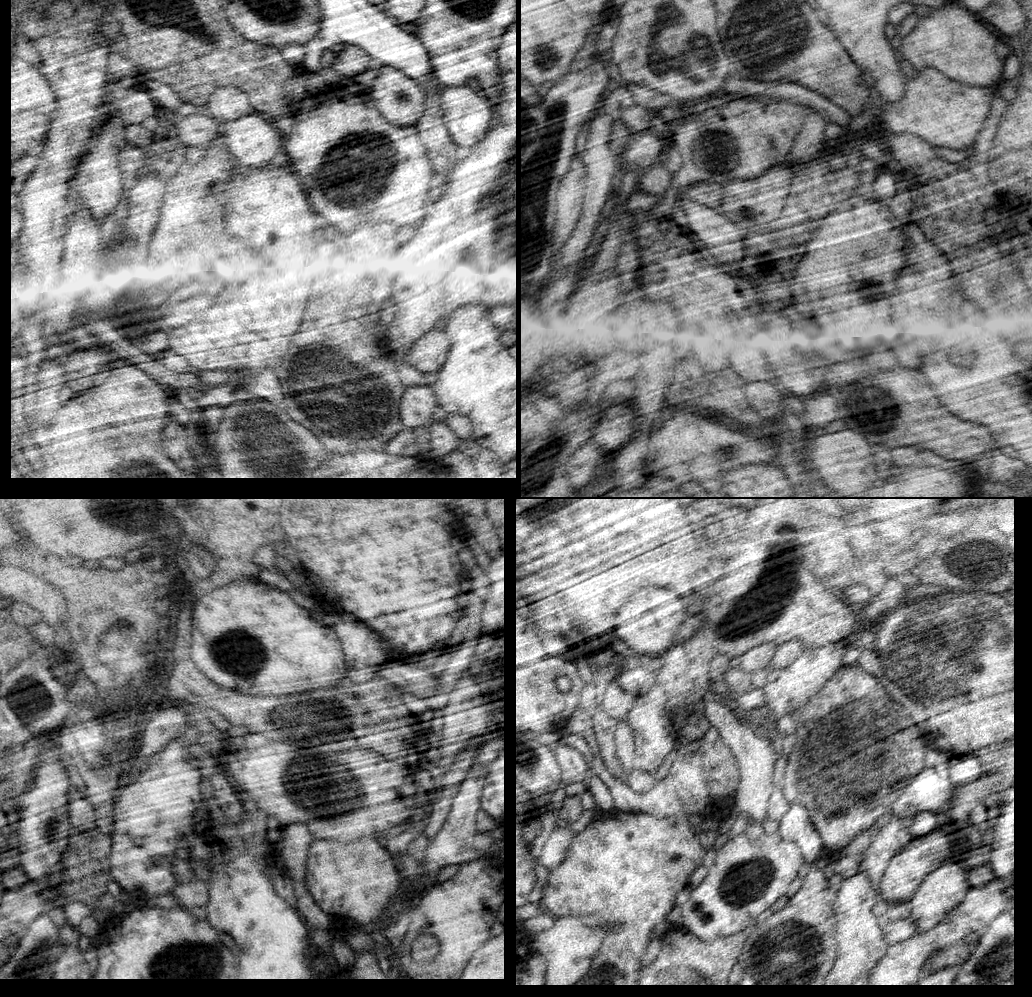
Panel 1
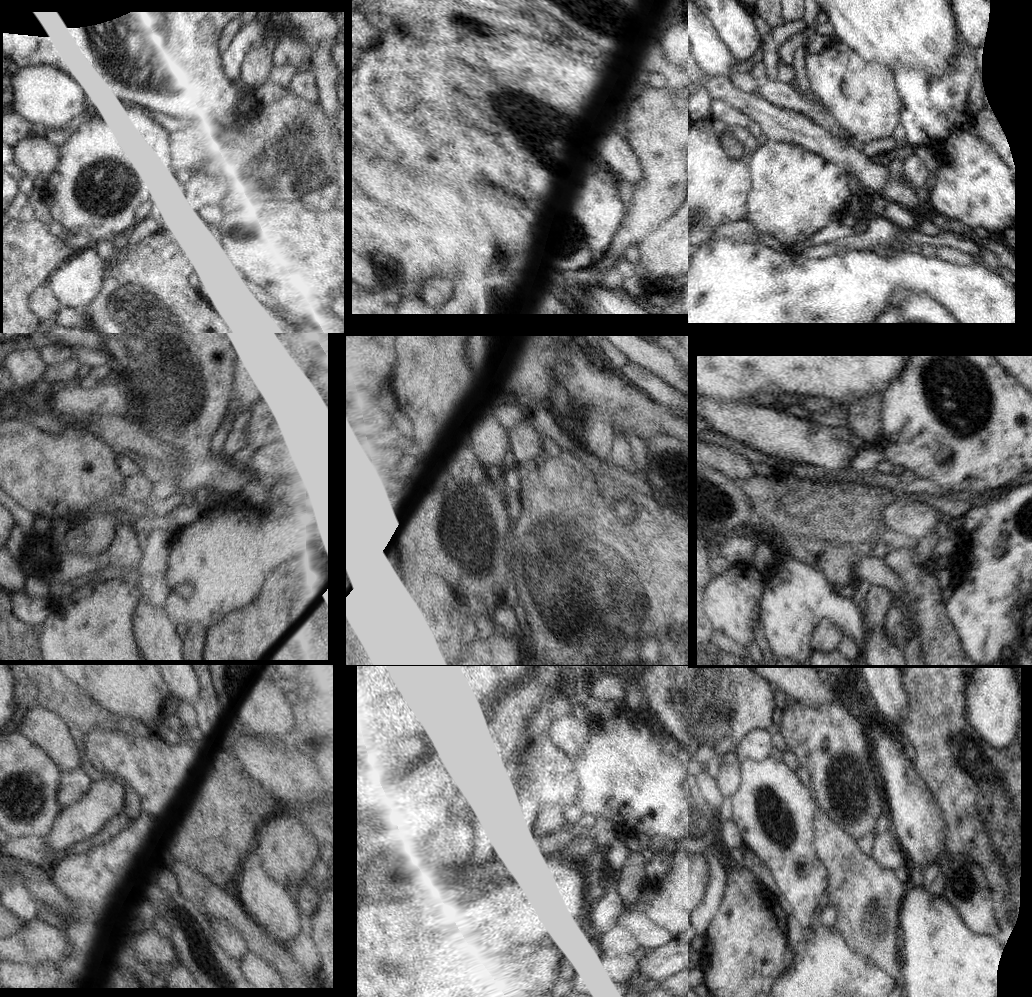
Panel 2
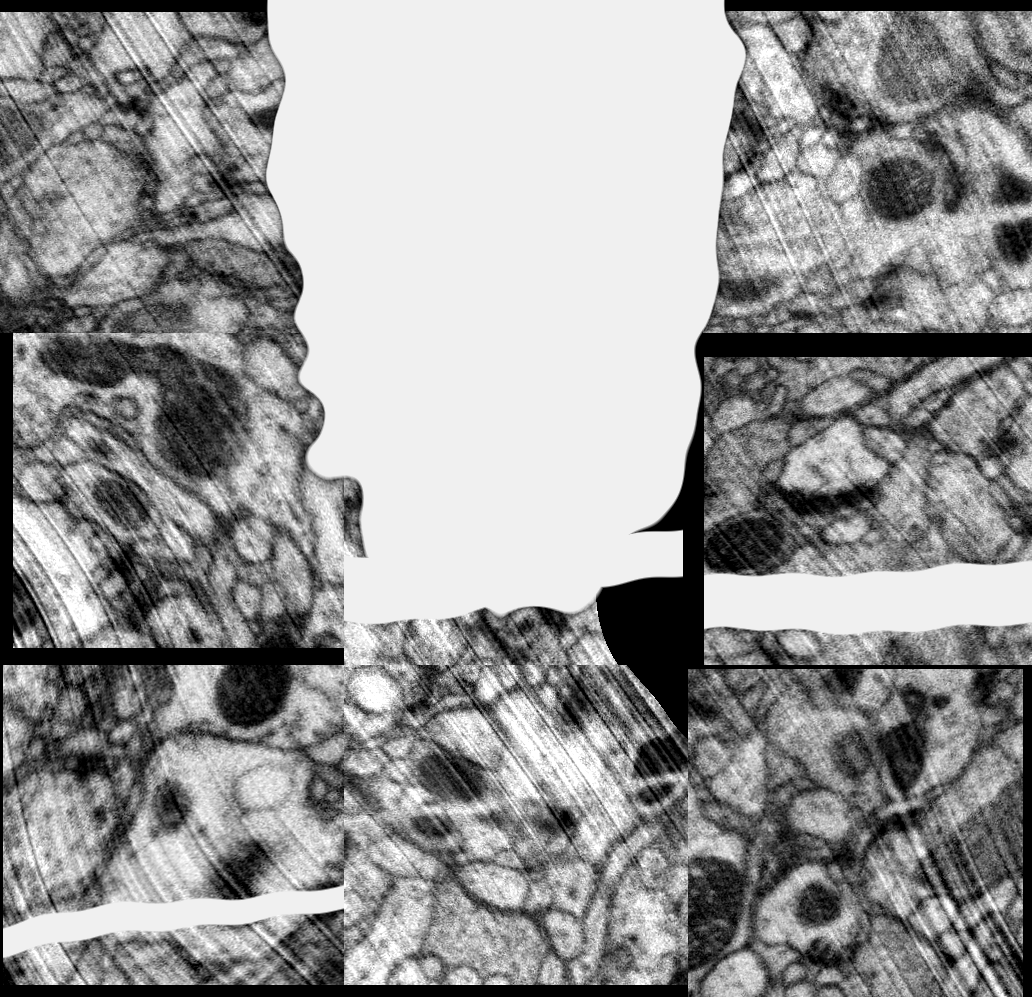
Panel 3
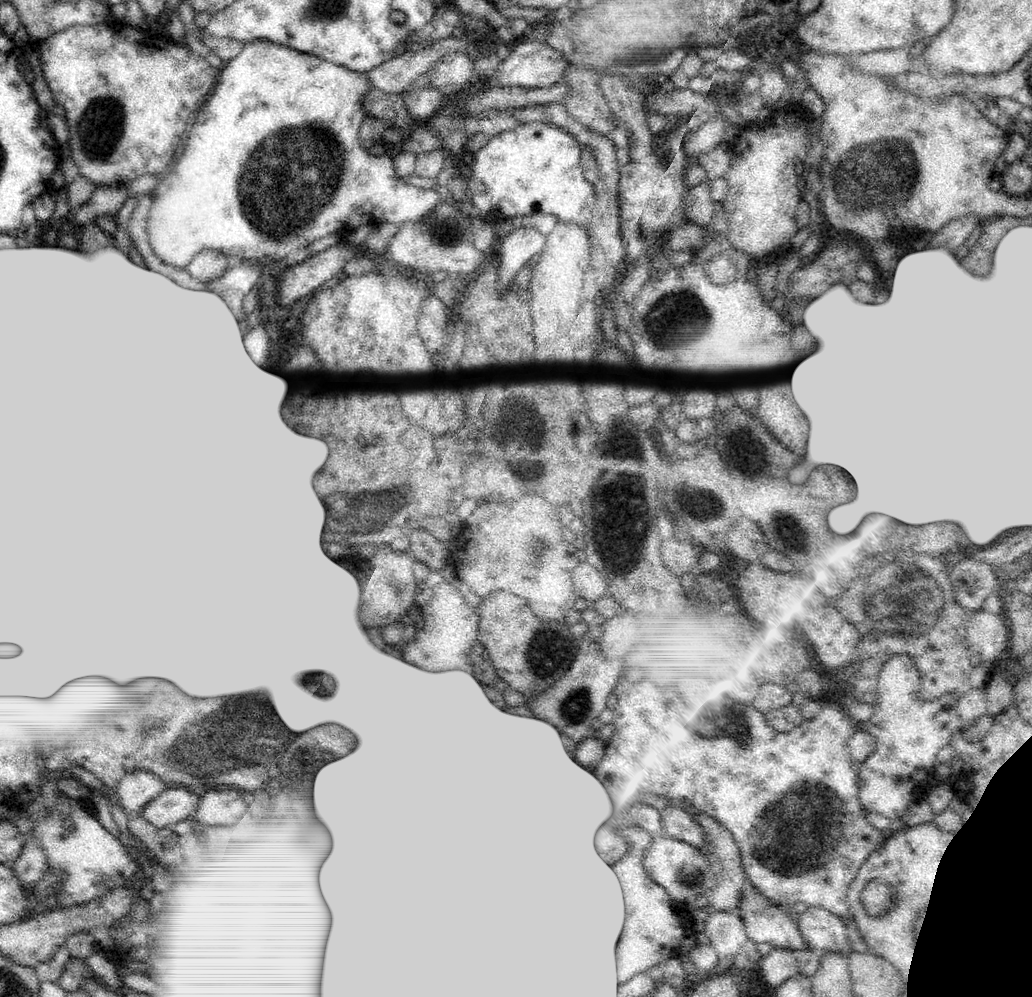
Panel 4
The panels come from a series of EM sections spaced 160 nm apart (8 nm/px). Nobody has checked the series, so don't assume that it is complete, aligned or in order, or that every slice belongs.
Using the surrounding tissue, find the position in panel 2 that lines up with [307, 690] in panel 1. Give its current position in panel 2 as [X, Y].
[615, 192]

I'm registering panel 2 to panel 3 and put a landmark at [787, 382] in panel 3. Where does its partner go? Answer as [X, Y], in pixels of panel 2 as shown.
[917, 564]

